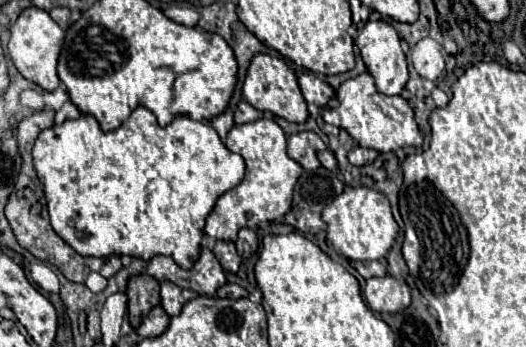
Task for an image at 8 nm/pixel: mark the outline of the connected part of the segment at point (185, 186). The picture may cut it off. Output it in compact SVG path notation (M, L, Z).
M136 107L130 117L124 121L124 125L116 131L104 133L98 125L98 121L92 115L82 115L78 119L72 121L64 121L62 125L54 125L50 129L44 129L32 149L32 157L34 157L34 169L38 173L38 179L44 185L44 195L48 201L48 213L50 213L50 223L52 229L80 255L92 255L92 257L108 257L108 255L130 255L130 257L138 257L144 261L150 261L156 255L166 255L172 257L182 269L192 267L192 263L196 263L196 255L200 255L200 243L204 237L204 221L210 215L210 211L216 205L216 199L234 189L242 179L244 179L244 159L232 151L226 149L226 145L220 141L218 133L202 121L194 121L190 117L176 117L170 125L160 127L154 113L146 107Z

